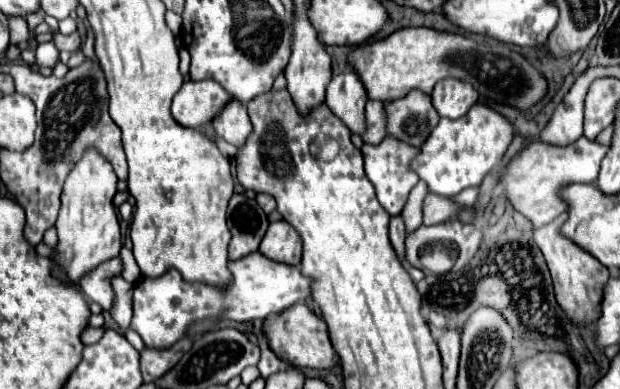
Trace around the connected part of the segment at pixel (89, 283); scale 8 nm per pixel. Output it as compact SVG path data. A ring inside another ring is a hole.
M120 258L116 260L108 260L104 264L100 264L98 268L90 270L86 276L82 276L82 292L98 302L104 310L110 310L112 308L112 300L114 300L114 292L110 288L110 278L120 274L122 270L122 262Z

